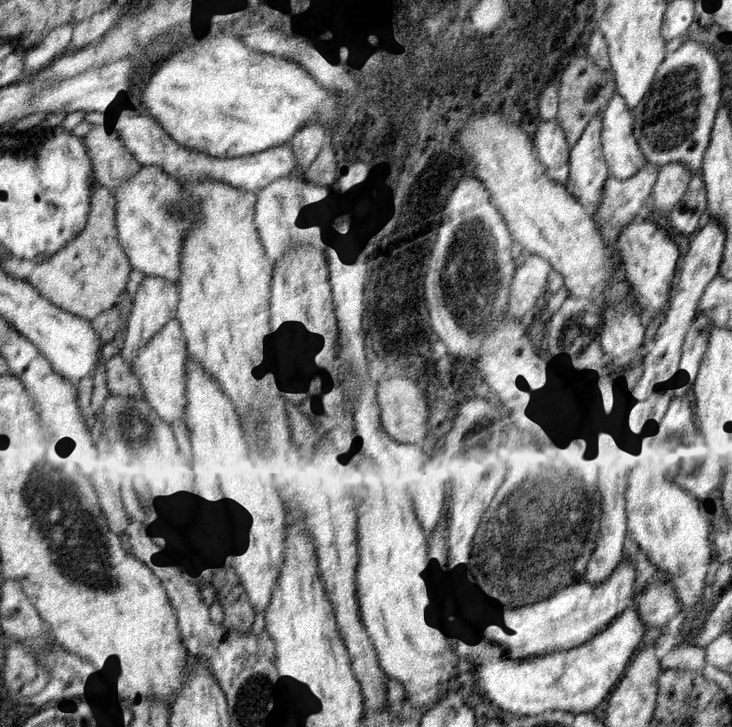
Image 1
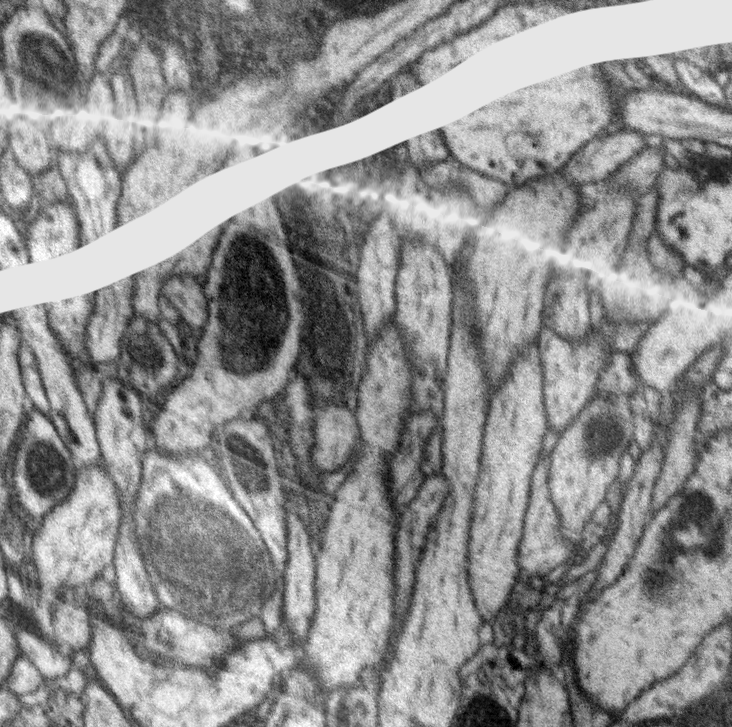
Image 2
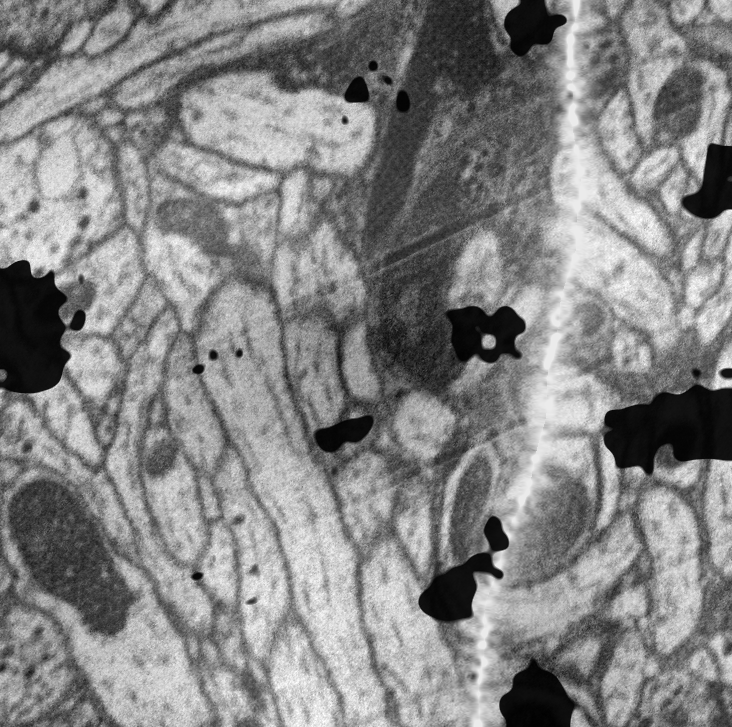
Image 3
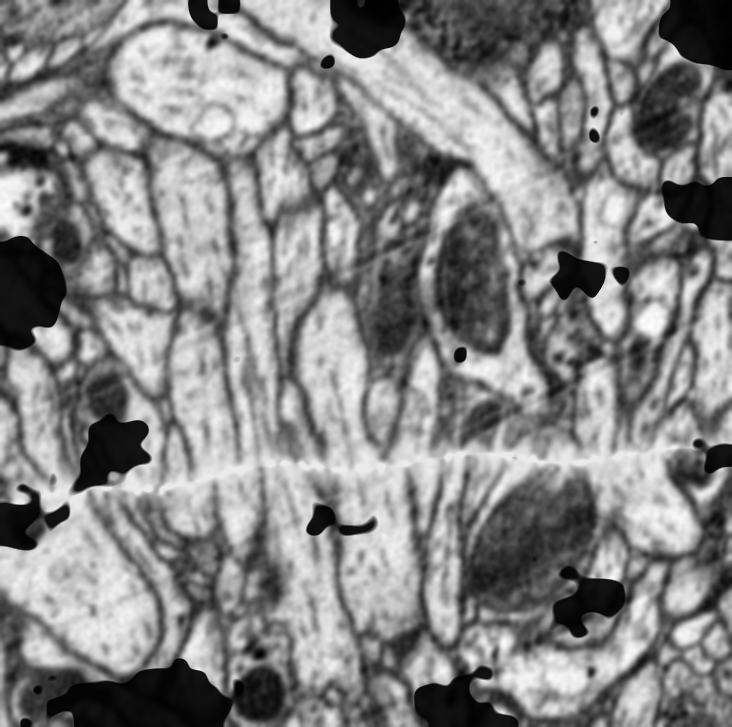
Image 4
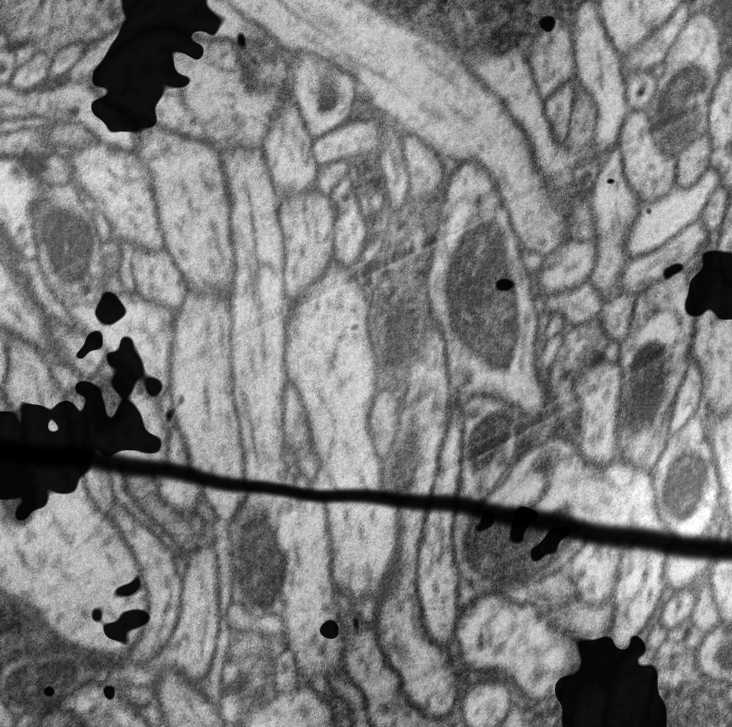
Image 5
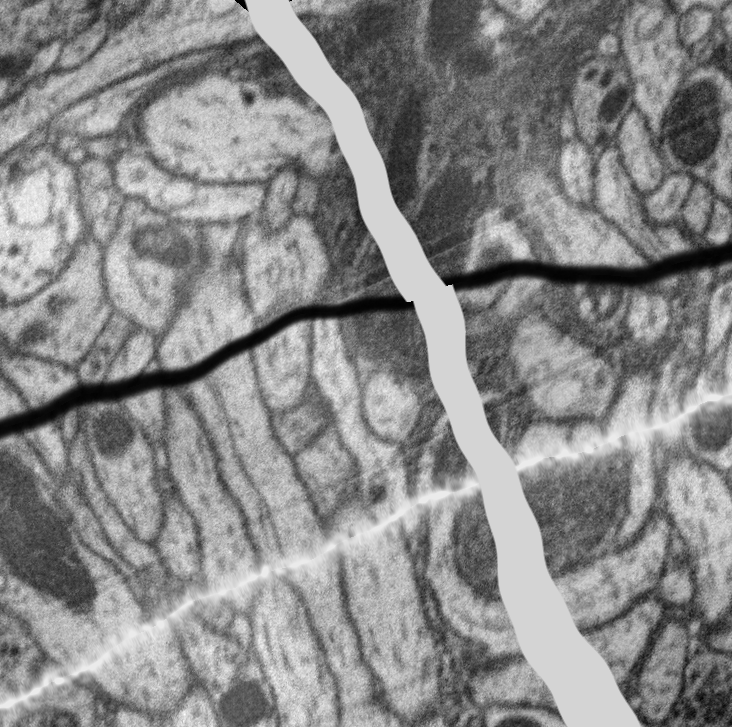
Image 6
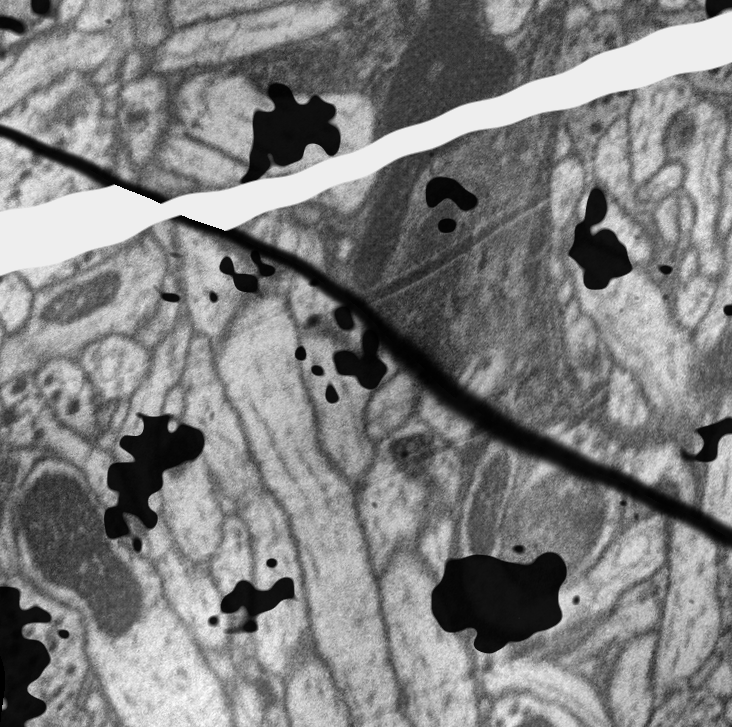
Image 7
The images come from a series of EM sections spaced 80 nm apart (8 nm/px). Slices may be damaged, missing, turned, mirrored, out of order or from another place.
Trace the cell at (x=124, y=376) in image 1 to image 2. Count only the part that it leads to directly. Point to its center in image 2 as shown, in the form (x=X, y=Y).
(x=619, y=377)

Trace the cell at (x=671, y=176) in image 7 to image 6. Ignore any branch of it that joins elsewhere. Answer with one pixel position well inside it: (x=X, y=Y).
(x=661, y=208)

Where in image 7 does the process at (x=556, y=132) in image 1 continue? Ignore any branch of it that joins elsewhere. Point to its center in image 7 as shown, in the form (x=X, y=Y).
(x=569, y=176)

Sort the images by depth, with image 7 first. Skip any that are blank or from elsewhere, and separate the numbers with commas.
7, 3, 6, 1, 2, 4, 5

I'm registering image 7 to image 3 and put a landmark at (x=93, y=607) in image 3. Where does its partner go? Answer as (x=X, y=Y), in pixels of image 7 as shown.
(x=101, y=602)

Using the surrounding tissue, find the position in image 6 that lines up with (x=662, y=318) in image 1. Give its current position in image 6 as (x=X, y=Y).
(x=688, y=282)

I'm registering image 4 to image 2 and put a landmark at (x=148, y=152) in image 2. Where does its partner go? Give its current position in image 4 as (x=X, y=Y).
(x=557, y=180)

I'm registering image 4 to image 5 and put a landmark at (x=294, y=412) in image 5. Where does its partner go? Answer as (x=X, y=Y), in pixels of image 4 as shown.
(x=286, y=400)

